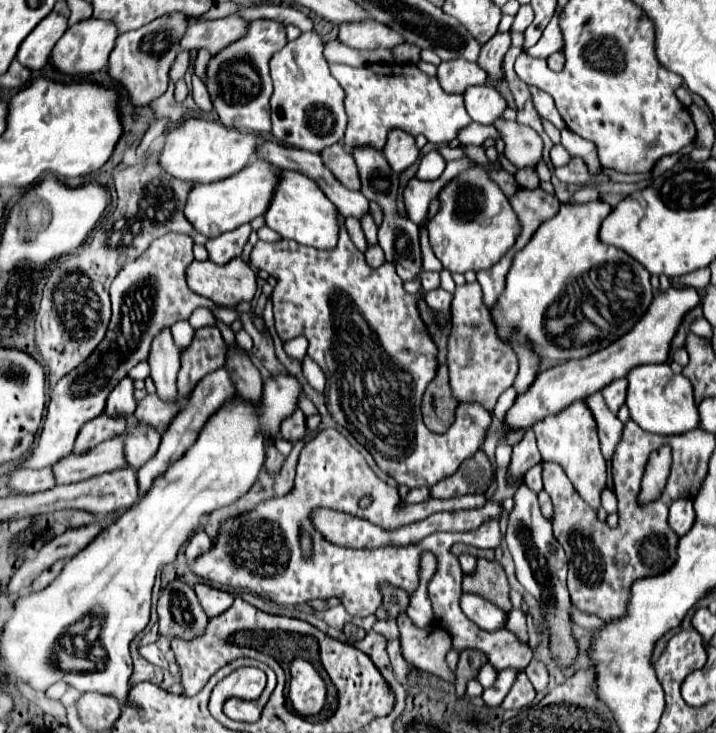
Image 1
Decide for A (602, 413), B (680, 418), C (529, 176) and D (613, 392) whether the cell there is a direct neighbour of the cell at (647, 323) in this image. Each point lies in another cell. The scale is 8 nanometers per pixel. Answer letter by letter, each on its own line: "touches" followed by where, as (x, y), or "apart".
A: touches (592, 394)
B: touches (642, 364)
C: apart
D: touches (612, 382)

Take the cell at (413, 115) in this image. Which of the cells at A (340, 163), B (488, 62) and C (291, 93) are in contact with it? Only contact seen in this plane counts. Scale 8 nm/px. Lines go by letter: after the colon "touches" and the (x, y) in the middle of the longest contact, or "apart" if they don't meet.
A: touches (346, 146)
B: apart
C: touches (343, 99)

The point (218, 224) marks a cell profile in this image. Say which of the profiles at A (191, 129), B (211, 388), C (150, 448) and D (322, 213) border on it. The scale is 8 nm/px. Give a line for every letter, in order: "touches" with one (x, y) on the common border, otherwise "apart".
A: touches (226, 176)
B: apart
C: apart
D: touches (272, 192)

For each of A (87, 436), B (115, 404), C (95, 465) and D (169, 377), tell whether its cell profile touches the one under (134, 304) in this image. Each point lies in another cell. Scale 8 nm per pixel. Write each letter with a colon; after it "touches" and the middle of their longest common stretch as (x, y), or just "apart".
A: touches (82, 426)
B: touches (111, 391)
C: touches (61, 459)
D: touches (153, 337)

